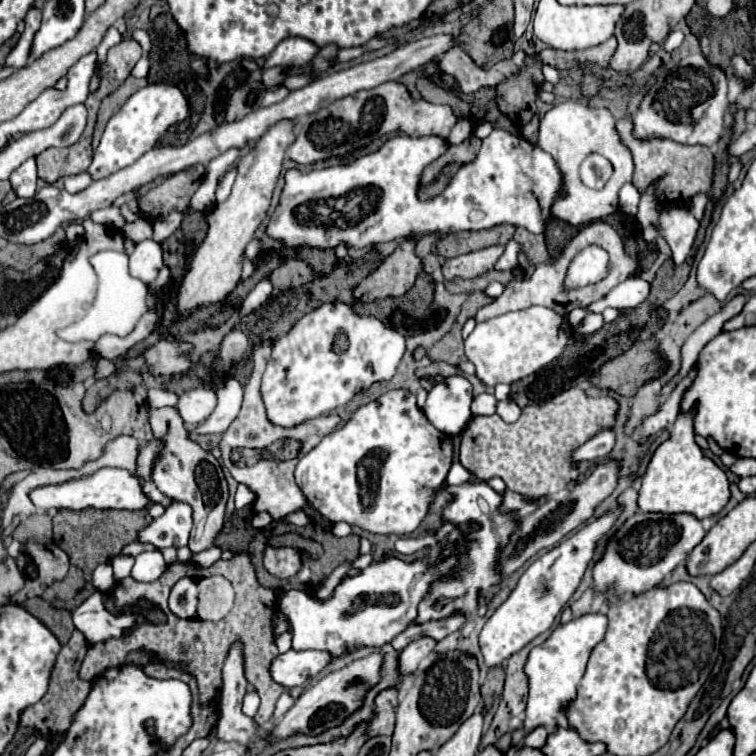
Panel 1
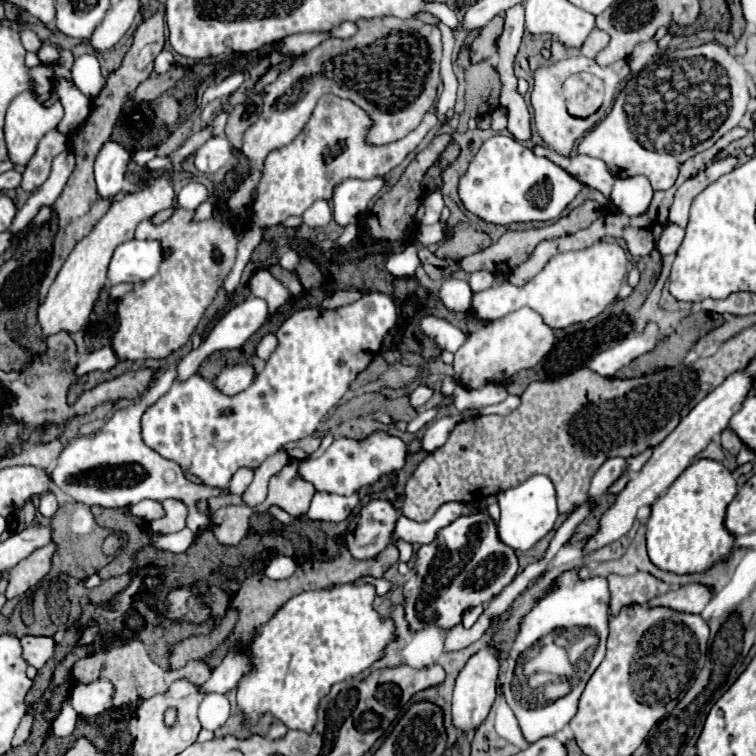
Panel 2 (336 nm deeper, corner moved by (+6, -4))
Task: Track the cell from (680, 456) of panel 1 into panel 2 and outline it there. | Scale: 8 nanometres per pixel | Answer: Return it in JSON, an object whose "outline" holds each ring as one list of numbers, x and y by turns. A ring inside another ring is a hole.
{"outline":[[711,459,694,460,678,478,676,482,652,504,652,514,646,524,646,542,648,542,648,556,650,560,668,572,676,574,694,574,708,570,714,562,718,562,722,556,730,552,734,546,732,534,724,528,724,514,728,504,734,500,738,492,737,479,743,474,743,465,735,471,730,472,720,462]]}

